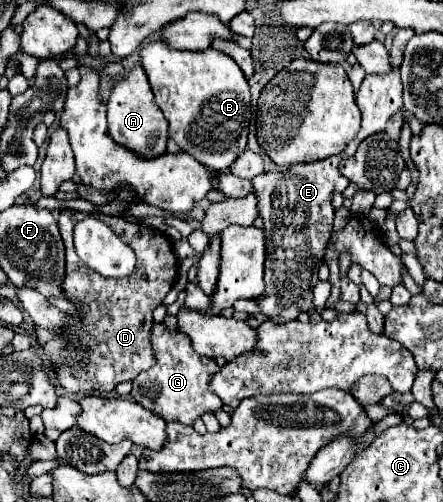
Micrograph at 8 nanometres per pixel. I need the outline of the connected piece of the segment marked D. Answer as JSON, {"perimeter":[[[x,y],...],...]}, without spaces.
{"perimeter":[[[62,210],[58,214],[58,228],[60,228],[60,234],[62,234],[62,240],[64,240],[64,246],[66,246],[66,280],[64,280],[64,292],[68,294],[68,300],[70,302],[76,302],[80,300],[84,306],[82,306],[82,318],[76,328],[72,328],[66,338],[58,338],[58,336],[52,336],[48,334],[48,330],[40,330],[40,328],[34,328],[36,330],[36,338],[40,342],[40,346],[44,348],[44,352],[50,356],[52,360],[52,366],[56,368],[58,372],[58,378],[60,378],[60,384],[72,392],[72,394],[90,394],[90,392],[110,392],[114,390],[114,386],[118,382],[124,382],[124,380],[134,380],[142,370],[148,370],[154,366],[156,358],[154,358],[154,350],[150,346],[150,338],[148,338],[148,332],[154,324],[152,320],[152,312],[158,304],[162,304],[164,296],[172,290],[174,282],[176,282],[176,274],[178,274],[178,256],[174,252],[174,246],[172,246],[172,240],[162,234],[160,230],[156,228],[150,228],[150,226],[144,226],[144,224],[136,224],[136,222],[126,222],[124,218],[120,216],[114,216],[114,234],[120,236],[120,240],[124,240],[134,252],[136,252],[136,270],[134,274],[130,274],[128,278],[100,278],[100,274],[92,272],[74,252],[74,244],[72,244],[72,230],[76,226],[76,222],[84,220],[86,218],[86,212],[76,212],[76,210]]]}

